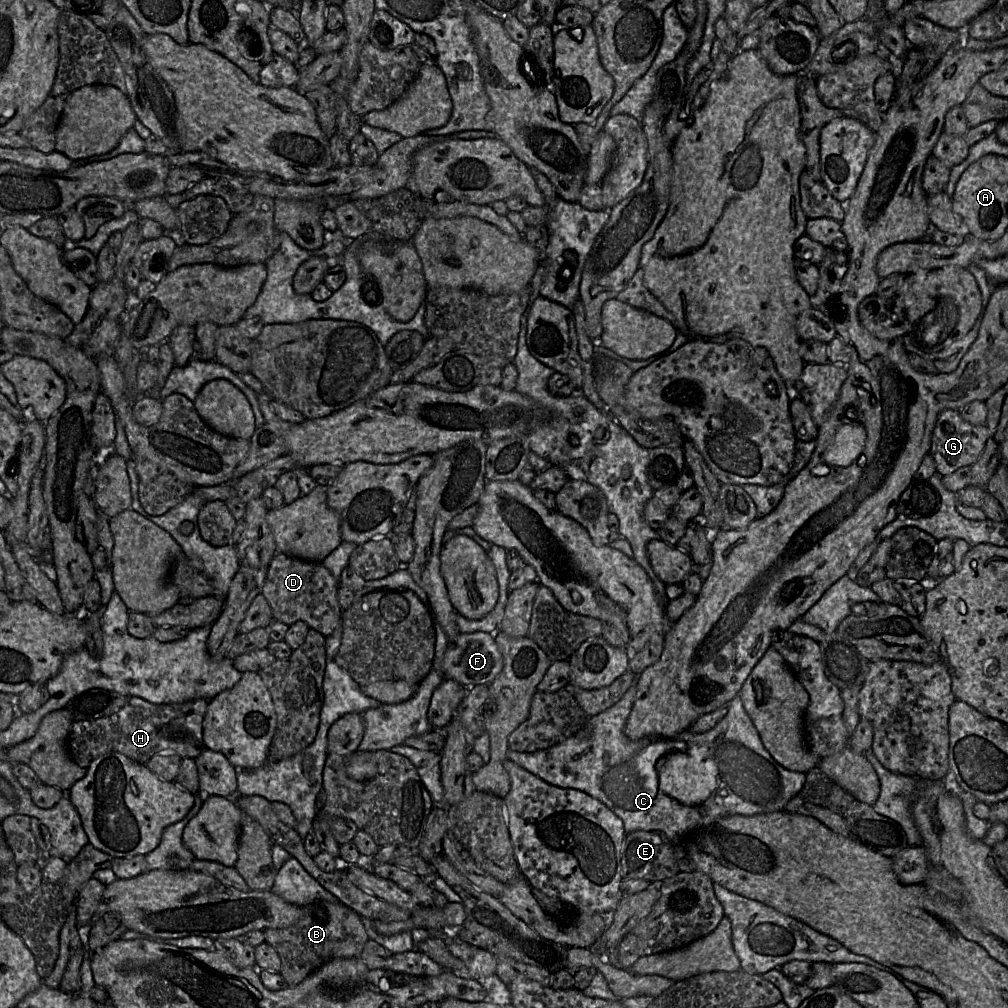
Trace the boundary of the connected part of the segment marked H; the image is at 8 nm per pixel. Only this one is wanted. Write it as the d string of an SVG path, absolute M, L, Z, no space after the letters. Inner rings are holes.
M130 697L125 706L110 716L74 721L67 740L68 752L82 768L87 768L94 759L108 752L123 754L142 764L154 755L166 752L174 752L183 759L195 759L205 749L203 720L209 702L199 698L183 703L154 704L139 697Z

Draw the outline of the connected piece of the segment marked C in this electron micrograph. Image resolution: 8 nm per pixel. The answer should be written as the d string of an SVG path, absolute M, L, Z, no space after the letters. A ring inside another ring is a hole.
M637 677L616 704L596 716L588 717L574 736L548 749L531 753L508 749L506 758L552 786L580 790L599 800L623 821L626 835L637 830L660 831L674 845L680 846L690 834L718 819L784 811L788 801L803 788L806 774L787 770L773 759L765 749L739 695L730 701L725 717L708 732L695 734L686 730L675 739L629 739L624 728L635 700ZM671 749L681 751L681 761L657 756ZM660 758L665 768L663 781L659 781L656 771L656 763Z

